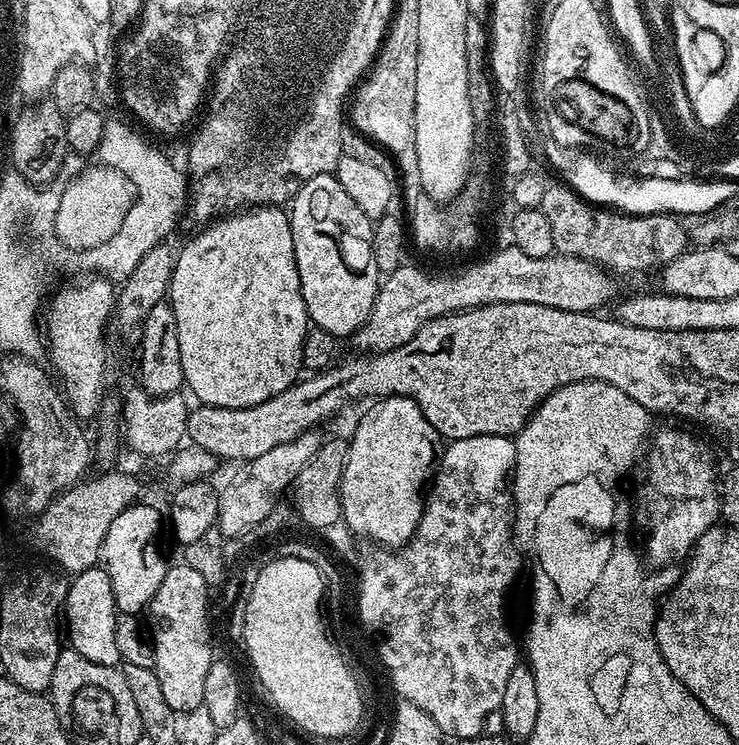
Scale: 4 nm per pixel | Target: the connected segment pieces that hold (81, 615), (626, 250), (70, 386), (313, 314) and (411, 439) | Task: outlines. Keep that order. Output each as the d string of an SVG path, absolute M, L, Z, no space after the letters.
M104 567L87 568L71 577L64 599L62 620L66 625L67 643L75 652L82 654L86 662L98 662L98 666L111 668L121 663L118 645L114 639L117 615L114 586L110 586L110 574Z
M564 182L553 188L552 185L545 187L539 209L550 221L550 234L554 234L554 246L559 255L577 256L613 274L659 270L678 258L690 244L689 233L688 236L684 233L675 215L637 216L609 210L588 203Z
M99 274L77 280L80 280L77 284L66 285L56 297L53 295L47 301L46 352L52 355L51 371L58 380L60 375L62 395L73 416L87 422L102 407L100 399L104 396L104 383L108 380L108 344L104 341L104 327L109 327L112 310L116 306L117 289L113 281Z
M323 174L310 178L298 190L290 201L290 219L292 222L292 258L298 266L298 278L302 298L306 302L309 321L315 327L326 330L337 338L351 337L366 322L374 306L376 292L380 289L382 273L374 262L372 249L373 221L368 219L358 206L342 190L335 175Z
M385 396L369 404L348 440L340 506L352 520L355 532L395 550L412 536L424 513L426 485L438 460L438 437L410 398Z

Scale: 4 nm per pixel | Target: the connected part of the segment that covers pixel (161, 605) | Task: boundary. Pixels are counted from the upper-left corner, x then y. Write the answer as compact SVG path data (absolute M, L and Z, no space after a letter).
M177 562L169 567L166 578L162 578L162 586L154 594L146 609L146 624L150 629L154 658L156 659L156 677L162 685L162 694L173 712L185 714L203 705L206 694L206 670L210 670L214 659L212 653L212 628L208 625L210 617L210 585L190 565Z

